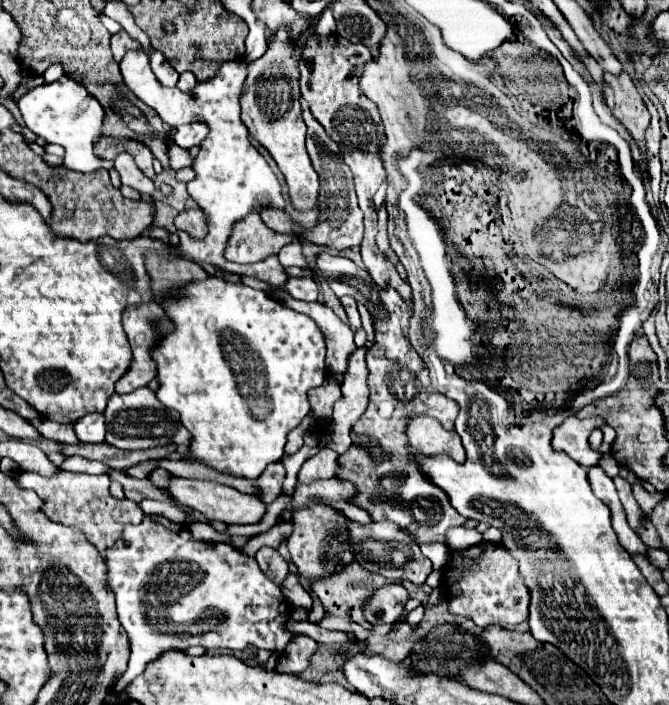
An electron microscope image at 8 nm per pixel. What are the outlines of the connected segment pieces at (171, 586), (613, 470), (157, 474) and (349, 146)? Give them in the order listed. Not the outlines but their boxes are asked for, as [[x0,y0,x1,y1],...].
[[105,515,293,687],[599,453,621,477],[147,469,173,489],[301,35,413,301]]

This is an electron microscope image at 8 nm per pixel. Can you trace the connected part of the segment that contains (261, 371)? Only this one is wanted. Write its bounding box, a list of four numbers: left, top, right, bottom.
[153,277,327,481]

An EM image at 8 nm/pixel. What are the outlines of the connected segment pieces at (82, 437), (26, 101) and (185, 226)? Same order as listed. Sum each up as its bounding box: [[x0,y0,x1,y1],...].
[[75,413,105,443],[17,75,105,173],[175,209,207,239]]

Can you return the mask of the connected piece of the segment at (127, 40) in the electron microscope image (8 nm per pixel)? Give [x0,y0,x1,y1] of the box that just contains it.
[111,35,139,61]

